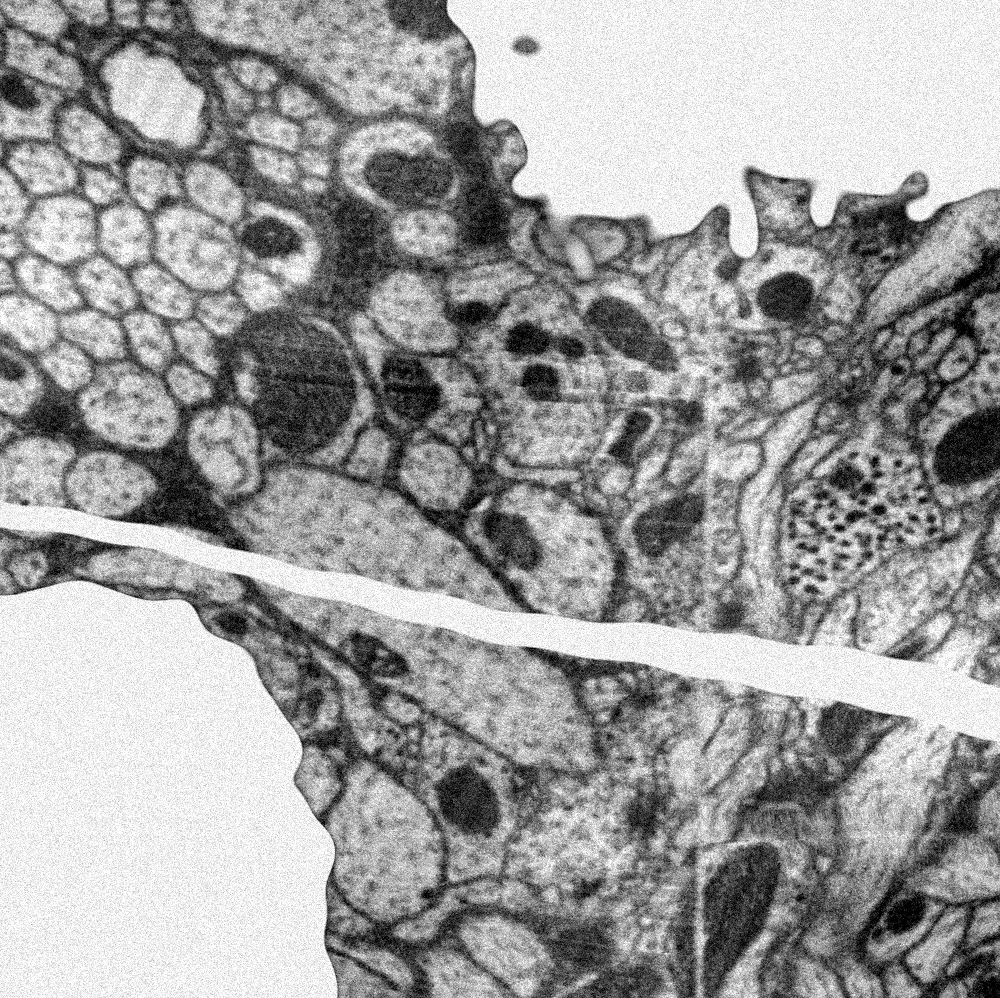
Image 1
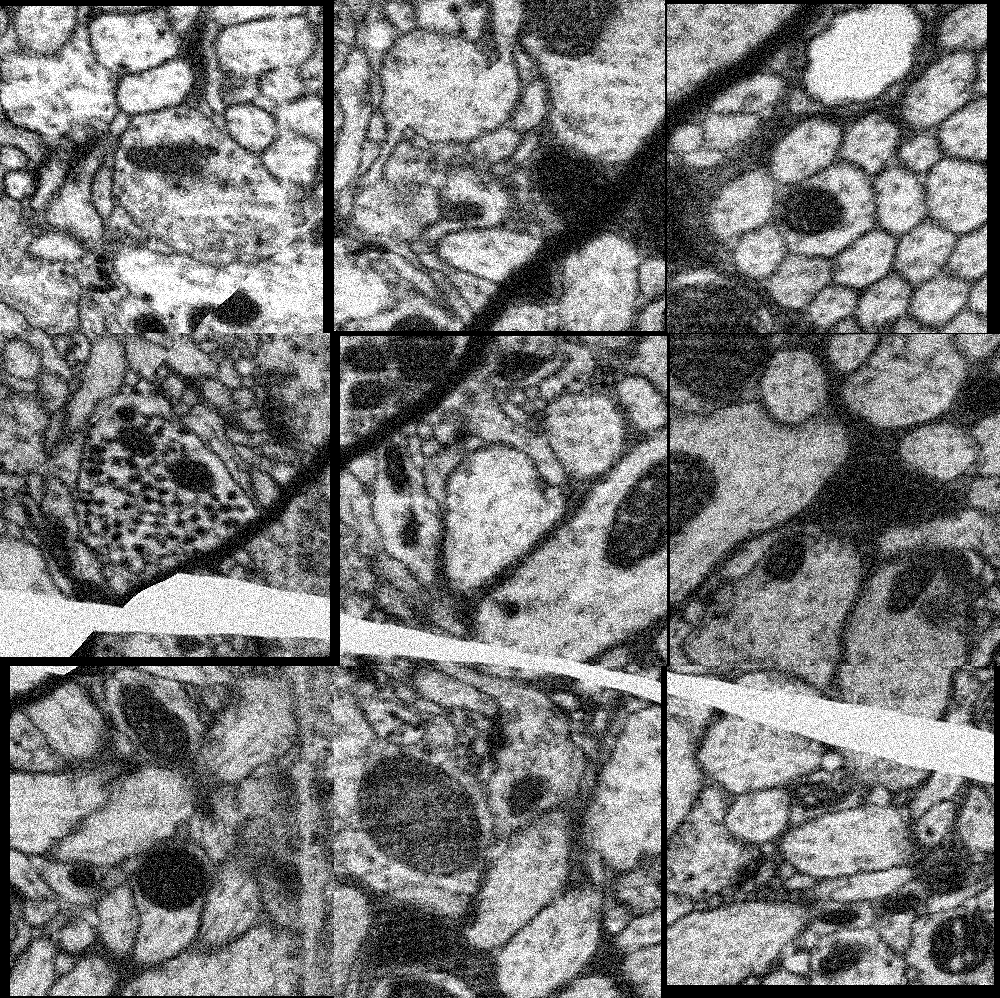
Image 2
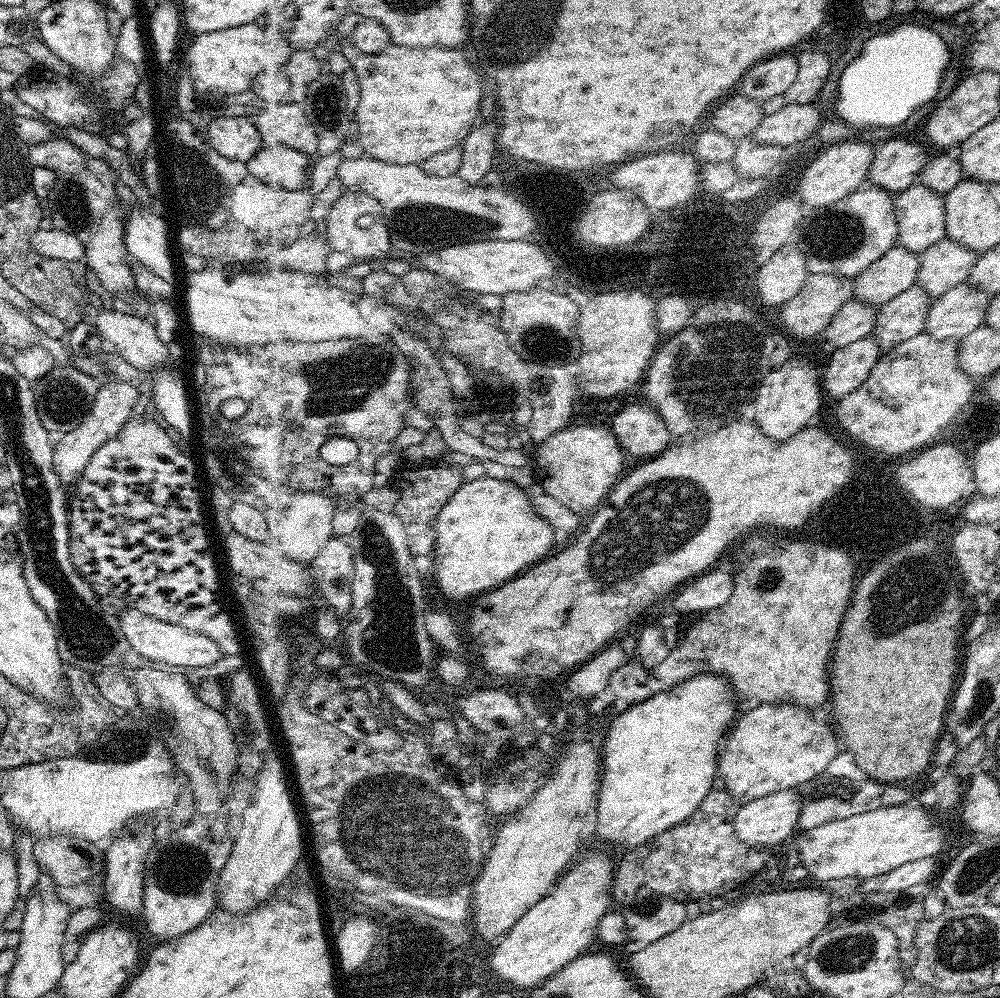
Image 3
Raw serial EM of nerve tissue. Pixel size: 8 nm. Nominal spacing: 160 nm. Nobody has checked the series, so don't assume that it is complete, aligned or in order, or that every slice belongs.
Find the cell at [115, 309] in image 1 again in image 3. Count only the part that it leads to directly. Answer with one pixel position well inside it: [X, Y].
[949, 264]

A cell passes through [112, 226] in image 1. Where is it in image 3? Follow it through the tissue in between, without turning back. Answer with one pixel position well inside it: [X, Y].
[923, 211]

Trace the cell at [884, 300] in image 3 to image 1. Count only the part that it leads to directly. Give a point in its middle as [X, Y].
[158, 295]

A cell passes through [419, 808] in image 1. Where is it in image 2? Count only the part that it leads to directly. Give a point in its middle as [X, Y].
[647, 796]

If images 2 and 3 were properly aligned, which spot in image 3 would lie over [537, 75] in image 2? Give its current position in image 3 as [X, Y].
[503, 81]

